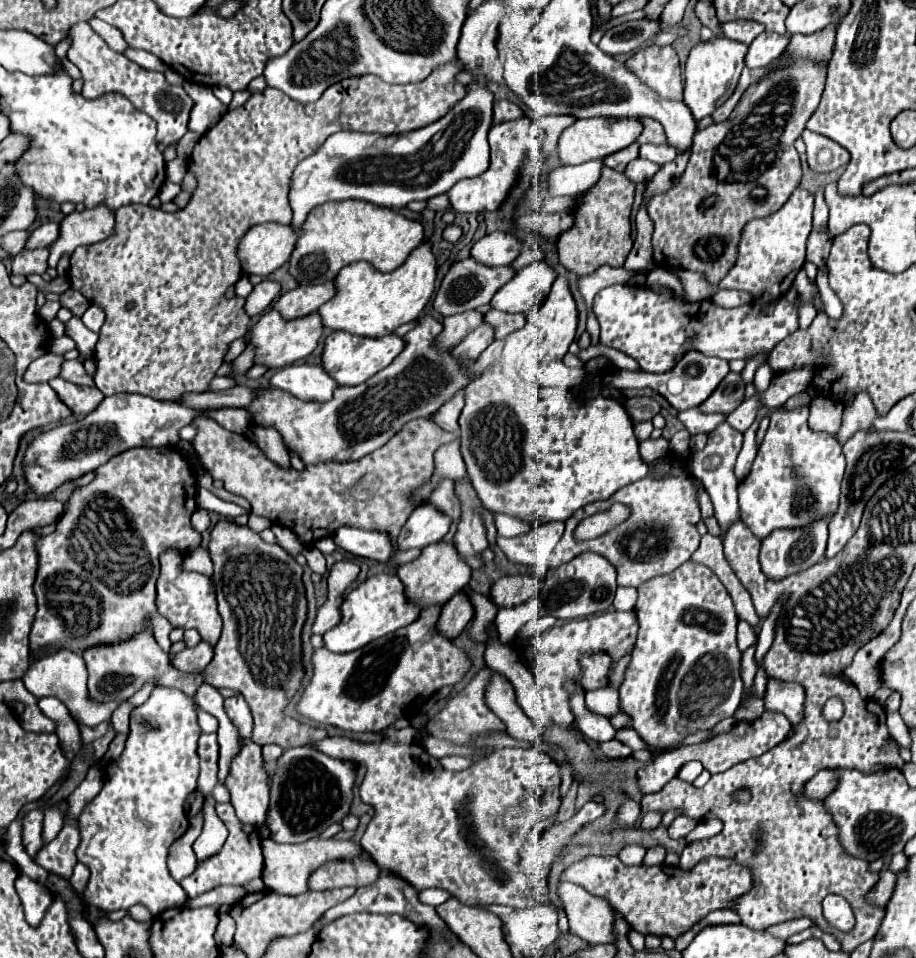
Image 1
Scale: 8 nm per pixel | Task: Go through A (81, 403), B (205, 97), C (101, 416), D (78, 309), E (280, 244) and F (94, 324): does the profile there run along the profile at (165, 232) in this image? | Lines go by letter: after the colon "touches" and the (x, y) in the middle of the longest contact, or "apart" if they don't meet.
A: touches (100, 390)
B: touches (215, 124)
C: touches (143, 395)
D: touches (81, 294)
E: touches (246, 231)
F: touches (104, 314)

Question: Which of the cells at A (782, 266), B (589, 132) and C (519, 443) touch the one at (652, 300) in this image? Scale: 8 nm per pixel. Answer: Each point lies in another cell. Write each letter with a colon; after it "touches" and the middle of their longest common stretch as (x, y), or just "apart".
A: touches (766, 305)
B: apart
C: apart

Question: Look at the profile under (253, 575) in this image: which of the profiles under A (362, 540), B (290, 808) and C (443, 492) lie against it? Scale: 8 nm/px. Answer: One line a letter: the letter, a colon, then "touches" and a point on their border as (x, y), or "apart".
A: apart
B: touches (298, 746)
C: apart

